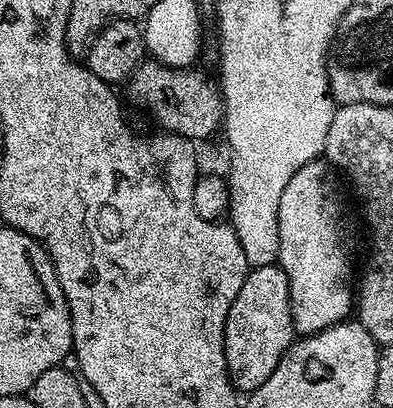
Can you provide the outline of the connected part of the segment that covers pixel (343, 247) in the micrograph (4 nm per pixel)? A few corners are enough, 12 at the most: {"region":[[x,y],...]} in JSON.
{"region":[[325,161],[280,195],[294,329],[351,317],[354,242]]}

